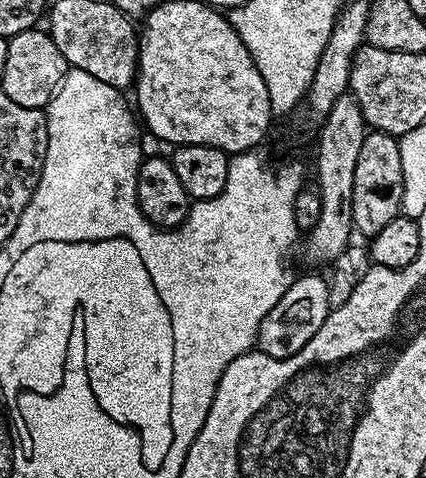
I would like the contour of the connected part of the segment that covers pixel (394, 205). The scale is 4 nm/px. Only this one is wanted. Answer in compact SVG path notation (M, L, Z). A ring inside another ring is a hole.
M377 131L367 132L364 143L360 143L360 156L356 159L356 180L352 182L352 219L354 228L366 239L372 238L392 219L402 213L402 184L404 183L404 167L400 163L399 138L390 133Z

